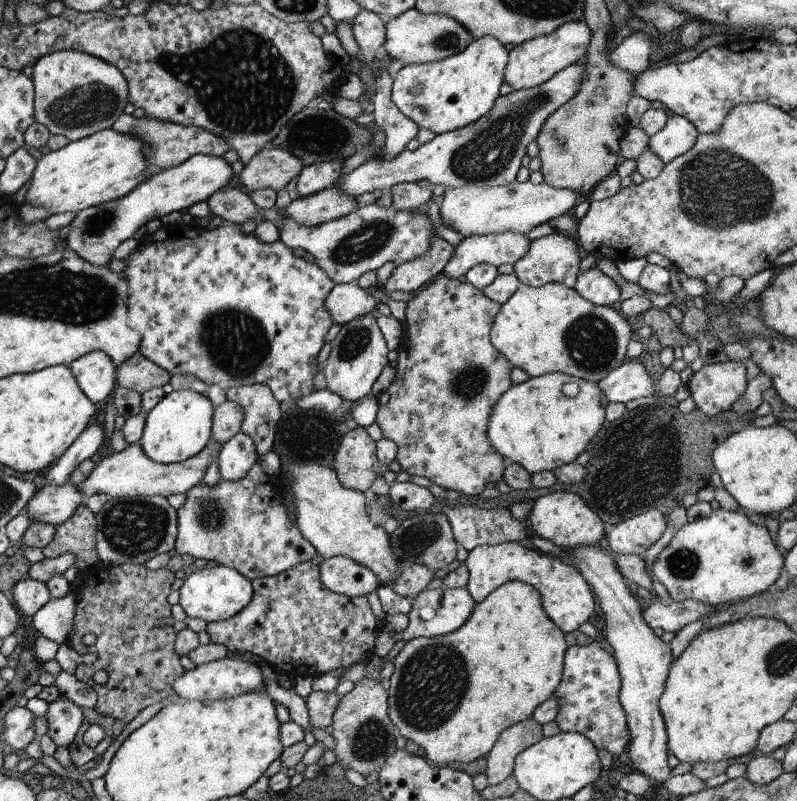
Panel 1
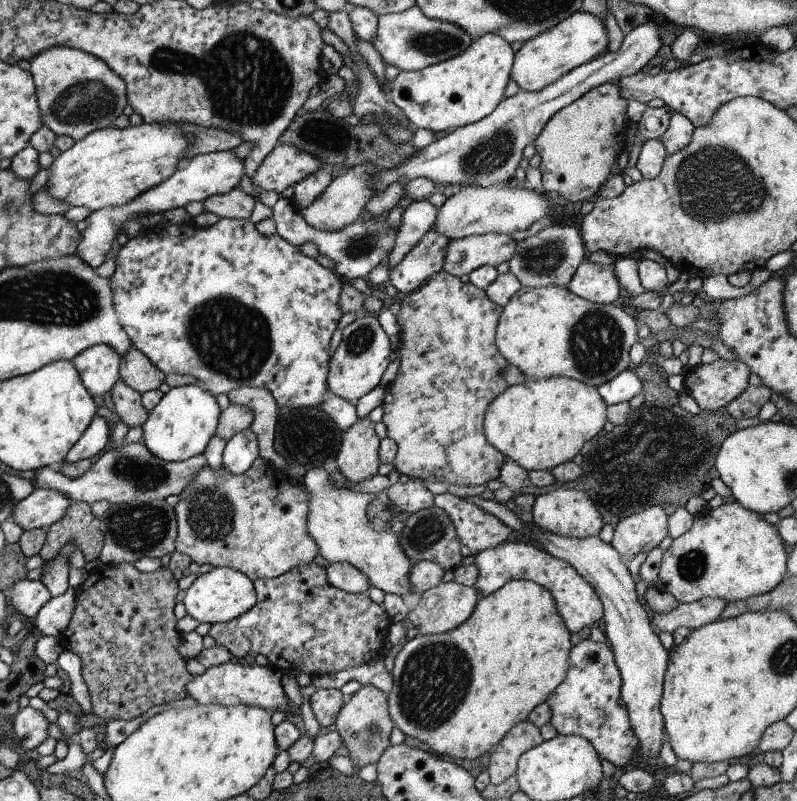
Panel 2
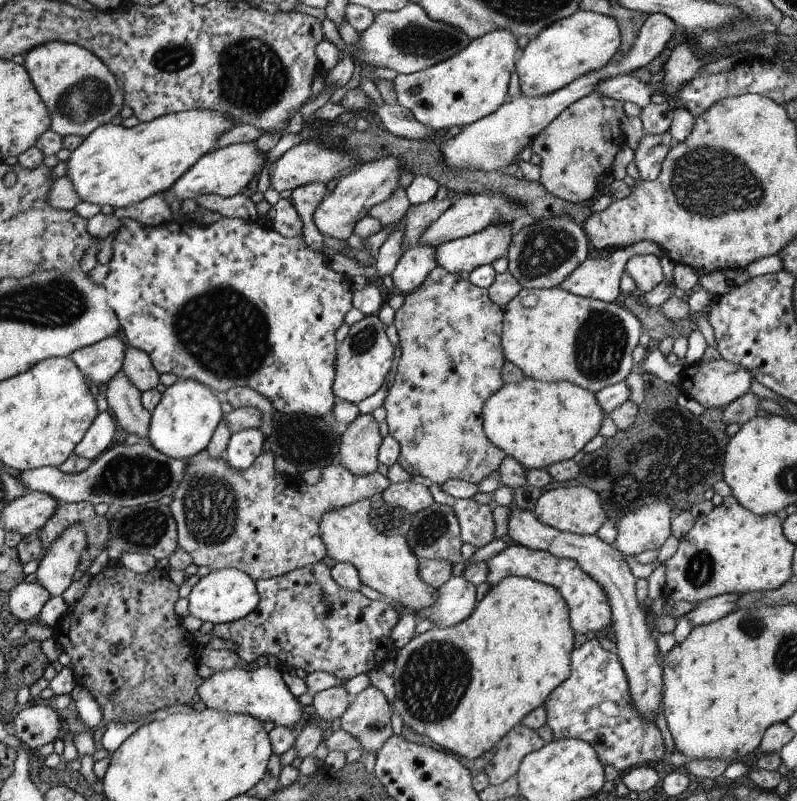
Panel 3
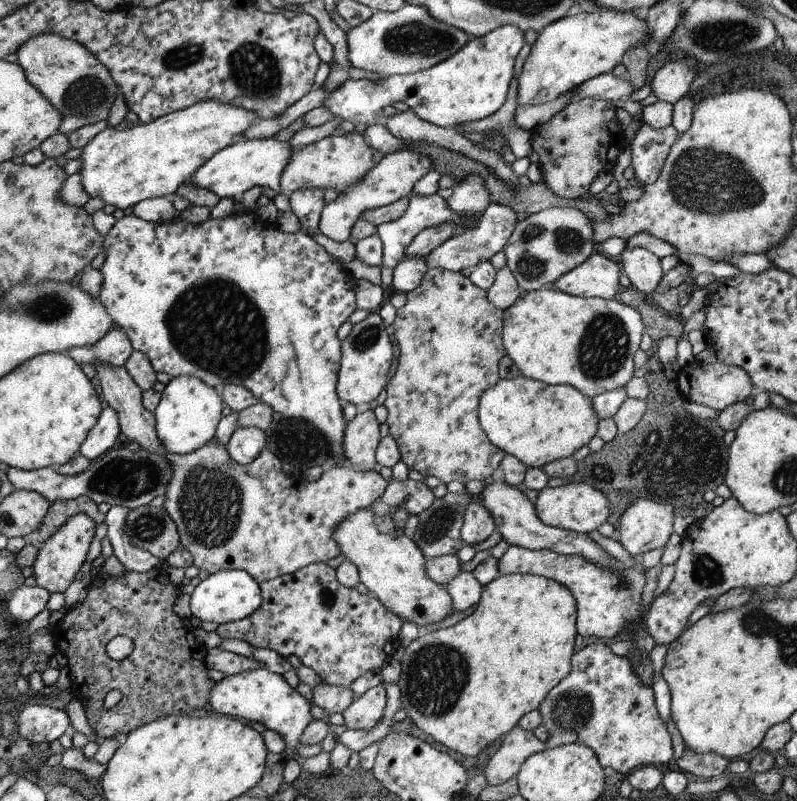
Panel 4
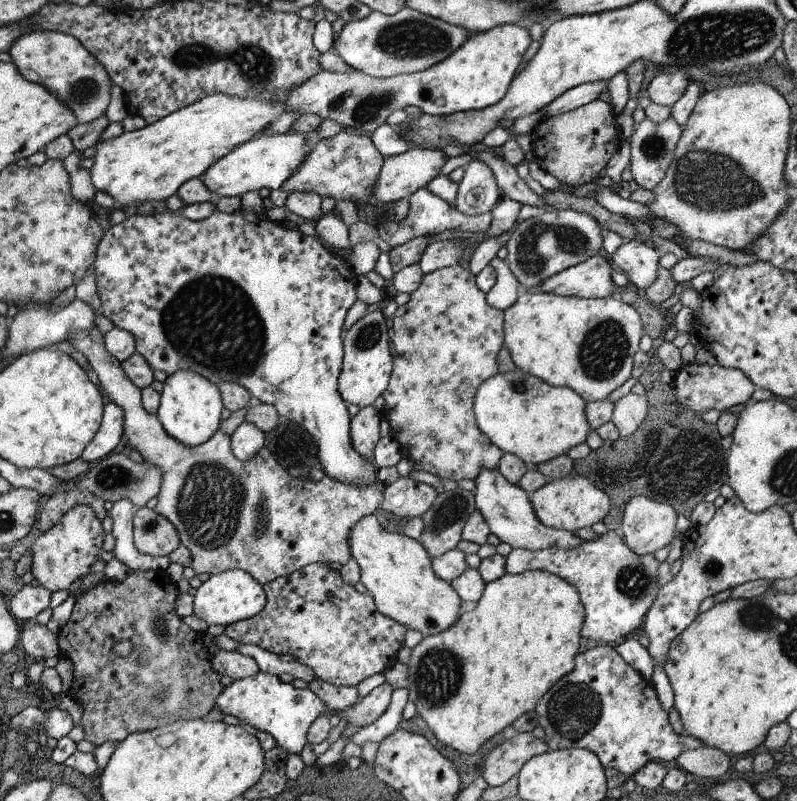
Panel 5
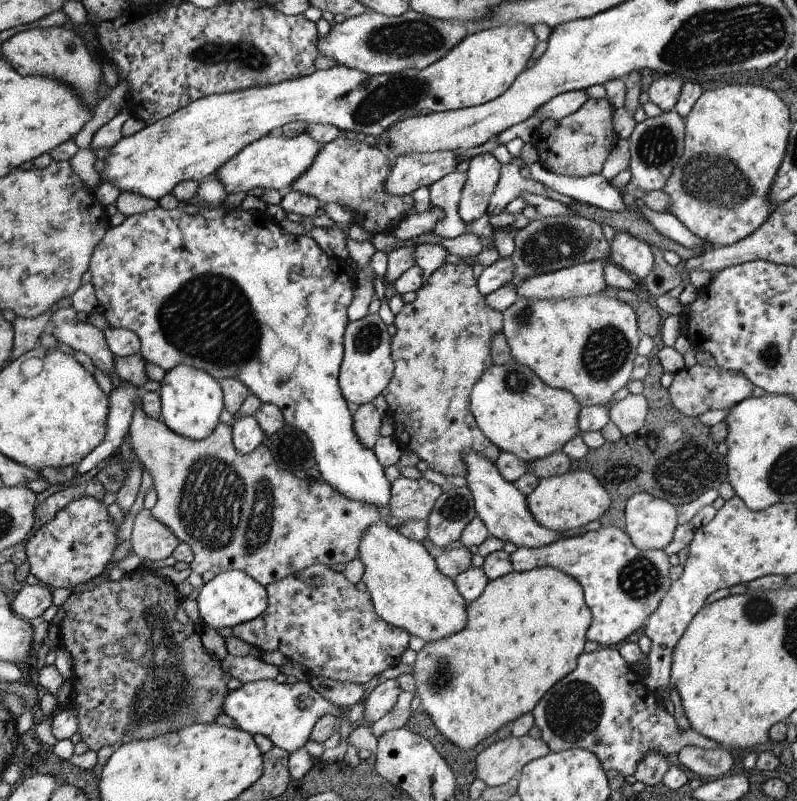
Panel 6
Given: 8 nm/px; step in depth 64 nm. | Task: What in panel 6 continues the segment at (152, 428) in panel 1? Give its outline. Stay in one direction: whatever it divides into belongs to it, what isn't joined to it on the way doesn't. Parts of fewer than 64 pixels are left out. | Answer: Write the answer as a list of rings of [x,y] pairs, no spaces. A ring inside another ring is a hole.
[[[180,364],[166,372],[158,391],[161,400],[161,420],[175,433],[192,440],[208,438],[219,426],[220,414],[226,407],[223,400],[223,388],[219,381],[200,368]]]

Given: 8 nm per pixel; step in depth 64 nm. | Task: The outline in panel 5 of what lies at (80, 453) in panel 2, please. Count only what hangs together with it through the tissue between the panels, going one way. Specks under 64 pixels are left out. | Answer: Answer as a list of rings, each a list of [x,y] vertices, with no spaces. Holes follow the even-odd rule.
[[[108,402],[107,412],[104,415],[99,434],[87,446],[83,452],[82,460],[89,465],[106,458],[114,452],[122,436],[124,435],[124,410],[118,406],[118,402]]]

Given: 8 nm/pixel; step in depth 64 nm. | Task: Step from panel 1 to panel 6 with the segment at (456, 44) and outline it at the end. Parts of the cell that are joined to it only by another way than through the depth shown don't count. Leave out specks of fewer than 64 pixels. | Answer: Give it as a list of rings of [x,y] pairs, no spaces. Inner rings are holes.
[[[368,10],[360,16],[348,17],[342,23],[332,21],[330,32],[316,40],[320,56],[330,57],[339,65],[368,72],[370,76],[398,74],[408,68],[424,70],[446,56],[466,36],[462,23],[445,21],[408,10],[397,17]]]

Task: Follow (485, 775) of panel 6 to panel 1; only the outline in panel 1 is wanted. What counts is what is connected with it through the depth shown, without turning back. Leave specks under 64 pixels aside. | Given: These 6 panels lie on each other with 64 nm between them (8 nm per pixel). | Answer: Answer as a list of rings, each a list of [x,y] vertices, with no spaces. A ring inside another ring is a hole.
[[[532,717],[504,730],[487,754],[485,773],[489,784],[500,784],[512,776],[516,756],[525,748],[540,742],[541,738],[541,724]]]

